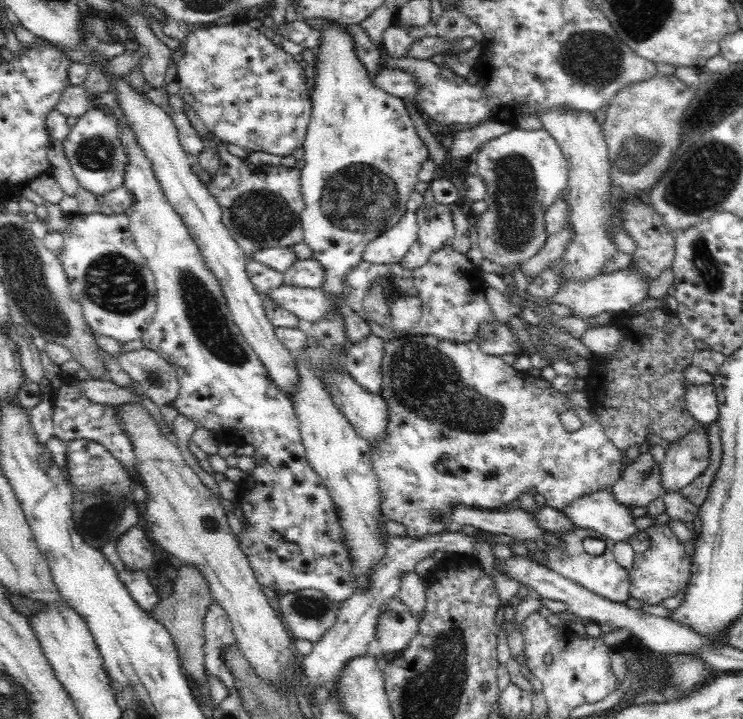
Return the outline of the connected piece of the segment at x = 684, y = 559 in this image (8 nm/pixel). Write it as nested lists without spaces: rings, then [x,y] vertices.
[[[654,524],[639,531],[628,540],[635,555],[630,573],[630,595],[646,605],[658,605],[668,598],[674,598],[678,591],[686,589],[691,576],[691,560],[684,551],[685,546],[674,535],[668,524]]]

